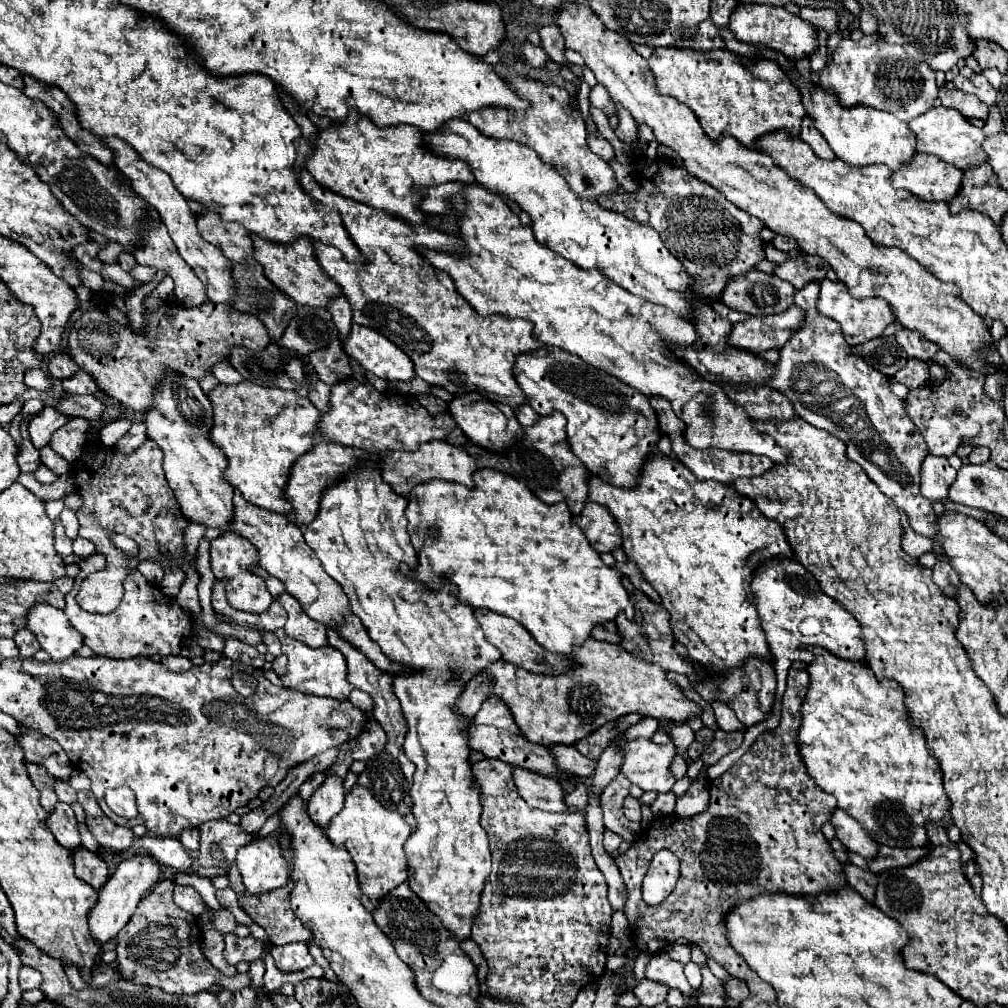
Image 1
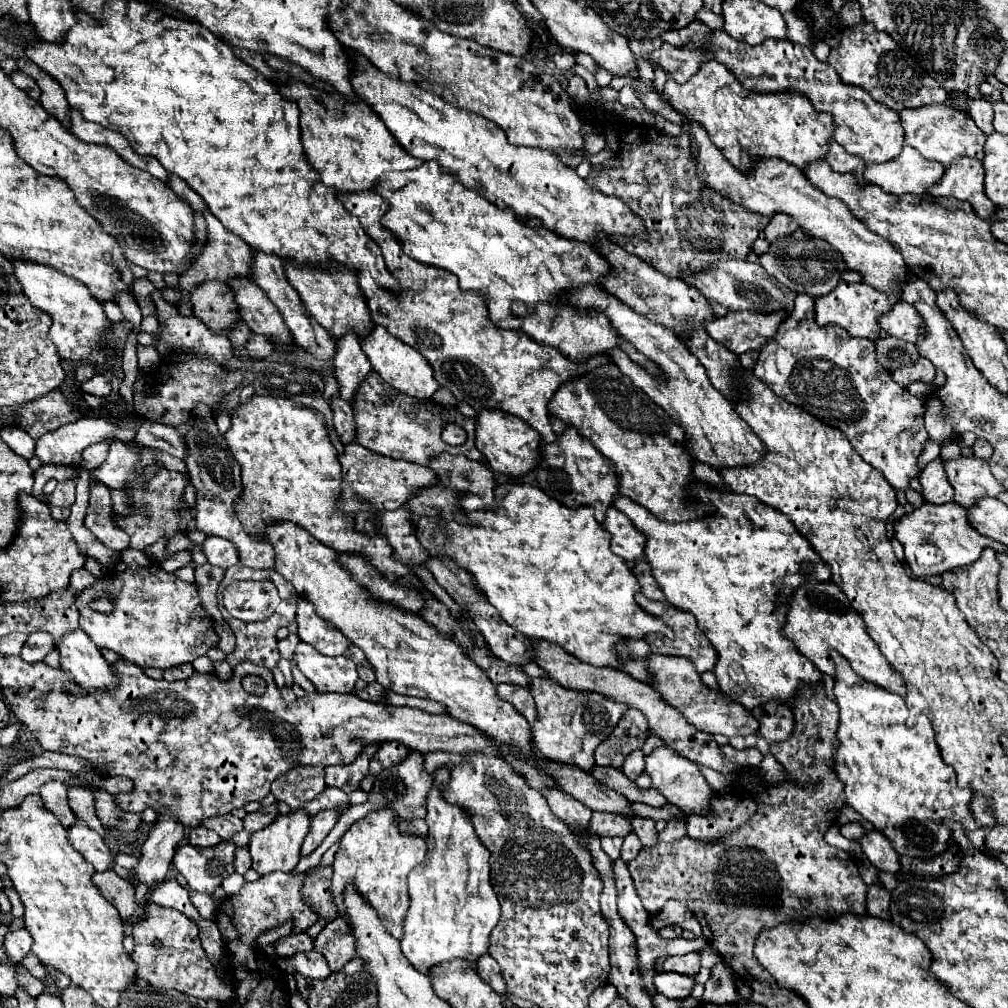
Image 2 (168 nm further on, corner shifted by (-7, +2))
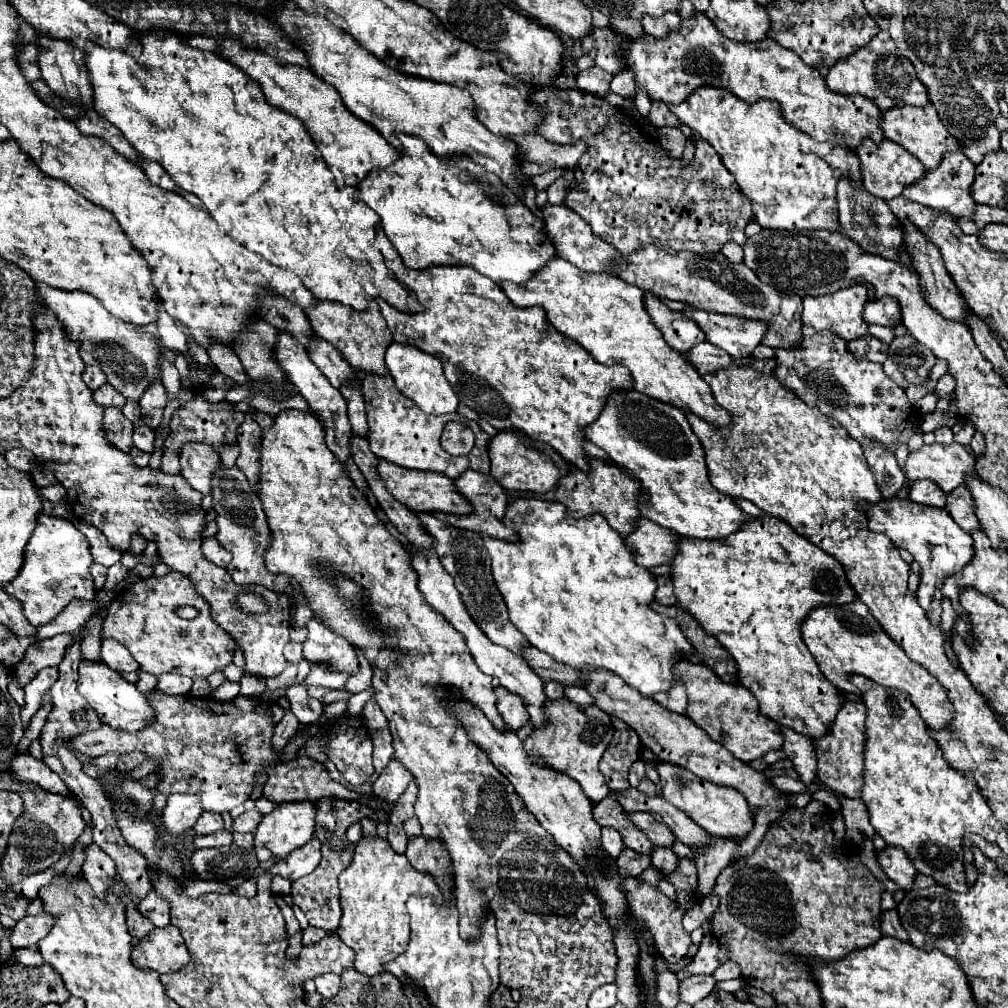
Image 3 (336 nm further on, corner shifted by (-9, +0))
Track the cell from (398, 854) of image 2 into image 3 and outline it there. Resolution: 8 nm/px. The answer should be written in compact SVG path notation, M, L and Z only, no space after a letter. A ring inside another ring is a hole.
M379 836L363 838L355 846L353 864L339 876L339 888L343 916L337 934L349 948L353 948L353 968L365 976L385 972L385 964L405 952L409 944L409 914L405 902L409 896L433 896L437 904L443 902L435 878L415 870L407 856L393 852Z

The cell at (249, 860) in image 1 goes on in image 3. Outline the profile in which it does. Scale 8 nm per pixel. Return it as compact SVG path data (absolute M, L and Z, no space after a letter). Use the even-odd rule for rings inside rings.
M309 800L297 804L281 804L265 814L255 832L255 846L267 848L277 860L291 850L301 848L315 832L315 804Z

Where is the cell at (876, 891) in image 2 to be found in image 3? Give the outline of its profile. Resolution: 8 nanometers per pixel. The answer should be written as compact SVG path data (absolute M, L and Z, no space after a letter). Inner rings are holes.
M895 910L883 912L883 918L881 918L881 930L883 930L883 934L887 934L887 936L895 936L897 940L905 940L905 942L909 942L909 936L907 936L905 928L901 926L899 916L897 916Z

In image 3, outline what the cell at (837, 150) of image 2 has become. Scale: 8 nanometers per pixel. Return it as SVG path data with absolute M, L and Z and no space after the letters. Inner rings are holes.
M841 178L837 184L837 204L839 204L839 224L841 232L857 242L865 252L889 258L893 262L901 262L901 246L903 246L903 232L899 228L897 218L893 216L891 208L885 200L871 196L863 186L857 188L847 178Z

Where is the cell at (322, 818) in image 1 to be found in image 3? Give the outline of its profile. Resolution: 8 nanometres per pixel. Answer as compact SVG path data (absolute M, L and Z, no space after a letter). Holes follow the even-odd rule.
M313 838L309 844L297 848L297 852L293 852L293 856L289 856L289 860L281 860L281 864L275 864L269 872L273 876L281 876L287 880L297 880L307 876L309 872L313 872L317 868L321 860L321 842L317 838Z

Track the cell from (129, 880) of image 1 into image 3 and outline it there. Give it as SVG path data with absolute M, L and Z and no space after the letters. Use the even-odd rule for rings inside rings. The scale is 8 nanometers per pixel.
M185 794L169 796L169 802L163 810L163 824L169 834L177 836L189 830L197 822L201 812L203 808L197 796L185 796Z

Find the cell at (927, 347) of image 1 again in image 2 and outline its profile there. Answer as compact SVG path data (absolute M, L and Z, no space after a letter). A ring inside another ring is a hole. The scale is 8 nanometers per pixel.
M895 302L891 312L879 318L879 326L887 334L905 338L911 344L917 344L919 336L923 336L923 318L919 318L919 312L907 302Z

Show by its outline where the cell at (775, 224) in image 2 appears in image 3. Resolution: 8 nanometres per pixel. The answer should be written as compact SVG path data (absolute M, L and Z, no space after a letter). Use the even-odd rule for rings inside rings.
M697 88L689 96L689 100L669 106L669 110L693 130L693 134L705 142L709 142L715 152L721 156L725 168L735 176L741 192L751 200L753 216L761 228L785 228L785 230L839 230L837 220L837 180L841 176L853 176L853 180L861 180L859 158L841 144L835 142L817 142L805 132L787 124L781 116L781 110L771 100L759 100L757 104L745 104L737 100L731 92L723 88Z

